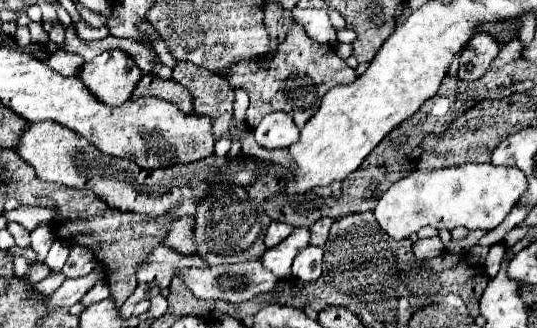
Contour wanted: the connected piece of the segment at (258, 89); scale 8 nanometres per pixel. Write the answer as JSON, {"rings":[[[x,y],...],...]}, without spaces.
{"rings":[[[293,23],[293,27],[289,27],[287,31],[285,41],[279,43],[269,63],[257,57],[245,59],[245,63],[237,63],[233,71],[225,71],[225,79],[235,89],[245,89],[249,93],[249,109],[247,109],[249,127],[257,127],[257,123],[261,123],[261,119],[273,111],[289,113],[295,125],[303,127],[317,113],[323,95],[331,87],[339,83],[353,83],[357,75],[355,69],[347,67],[347,63],[341,61],[329,45],[325,47],[317,41],[311,41],[303,25]]]}

